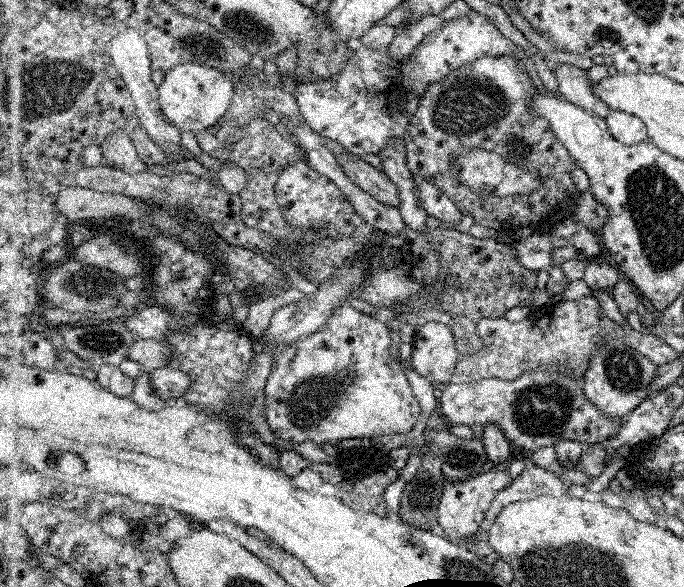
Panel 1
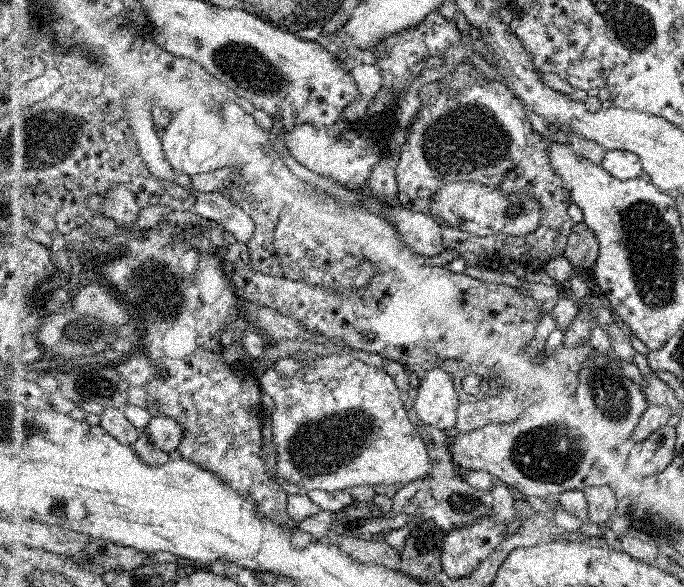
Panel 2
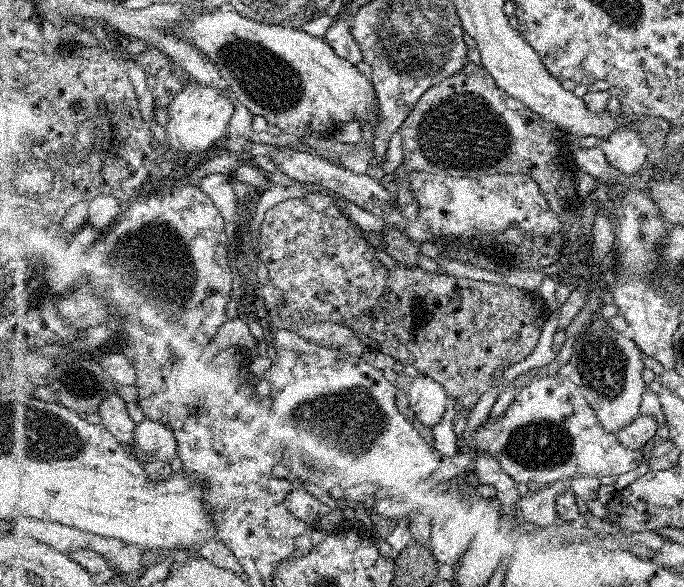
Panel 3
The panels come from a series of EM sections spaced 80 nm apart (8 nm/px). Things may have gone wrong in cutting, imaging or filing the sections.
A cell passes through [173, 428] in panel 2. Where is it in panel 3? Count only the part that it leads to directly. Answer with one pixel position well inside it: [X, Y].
[156, 442]

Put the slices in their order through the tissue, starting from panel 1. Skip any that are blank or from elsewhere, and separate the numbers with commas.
1, 2, 3

